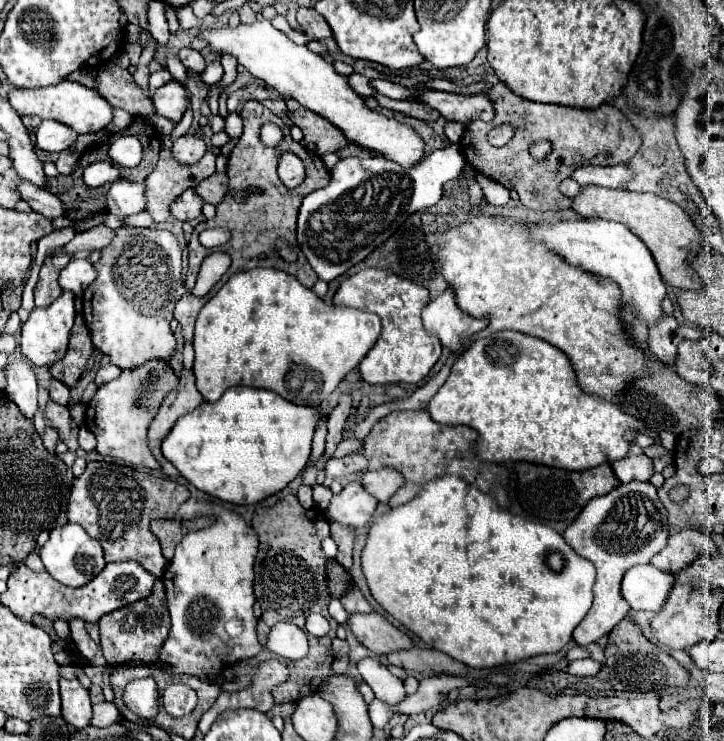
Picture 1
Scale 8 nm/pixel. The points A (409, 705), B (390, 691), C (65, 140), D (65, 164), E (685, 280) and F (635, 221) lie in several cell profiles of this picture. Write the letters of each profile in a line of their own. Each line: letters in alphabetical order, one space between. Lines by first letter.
A
B
C
D
E F

